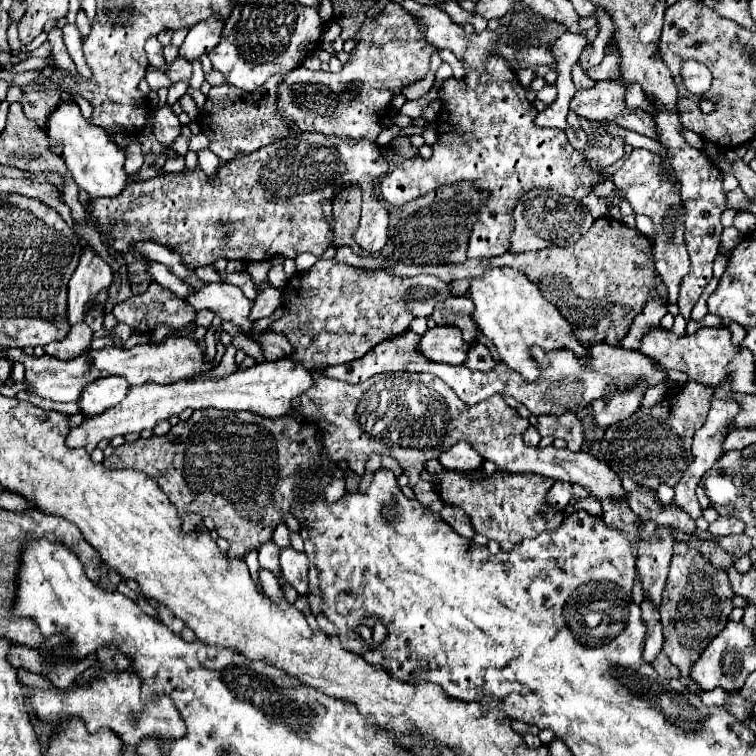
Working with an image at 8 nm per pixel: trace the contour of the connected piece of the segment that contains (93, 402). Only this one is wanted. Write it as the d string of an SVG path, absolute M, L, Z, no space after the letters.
M122 376L100 378L96 382L90 382L82 390L78 404L86 416L96 416L112 408L114 404L120 404L126 398L126 392L128 392L128 382Z

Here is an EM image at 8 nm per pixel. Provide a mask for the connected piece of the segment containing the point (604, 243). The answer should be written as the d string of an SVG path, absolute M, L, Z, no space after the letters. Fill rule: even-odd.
M610 216L596 220L590 232L582 236L582 240L566 248L552 246L526 254L508 252L496 258L430 266L428 274L434 274L444 282L452 282L458 278L482 276L482 270L500 266L510 266L524 272L528 280L540 288L542 296L552 302L570 322L574 334L578 336L578 342L586 348L598 342L620 346L634 316L642 312L642 308L654 294L662 302L666 302L666 286L662 284L662 280L658 280L658 272L654 272L652 240L640 230L628 228L624 222Z

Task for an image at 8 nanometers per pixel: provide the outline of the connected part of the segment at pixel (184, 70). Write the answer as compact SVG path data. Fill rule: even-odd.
M180 56L172 62L172 64L166 64L166 76L172 80L172 82L178 82L182 78L190 78L192 76L192 64L188 60L182 60Z

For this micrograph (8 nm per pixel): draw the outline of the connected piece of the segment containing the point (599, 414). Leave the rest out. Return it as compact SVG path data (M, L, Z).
M638 384L638 388L628 388L626 392L618 392L618 388L610 386L606 400L596 400L592 404L592 418L600 428L608 428L616 422L630 418L644 398L646 384Z

